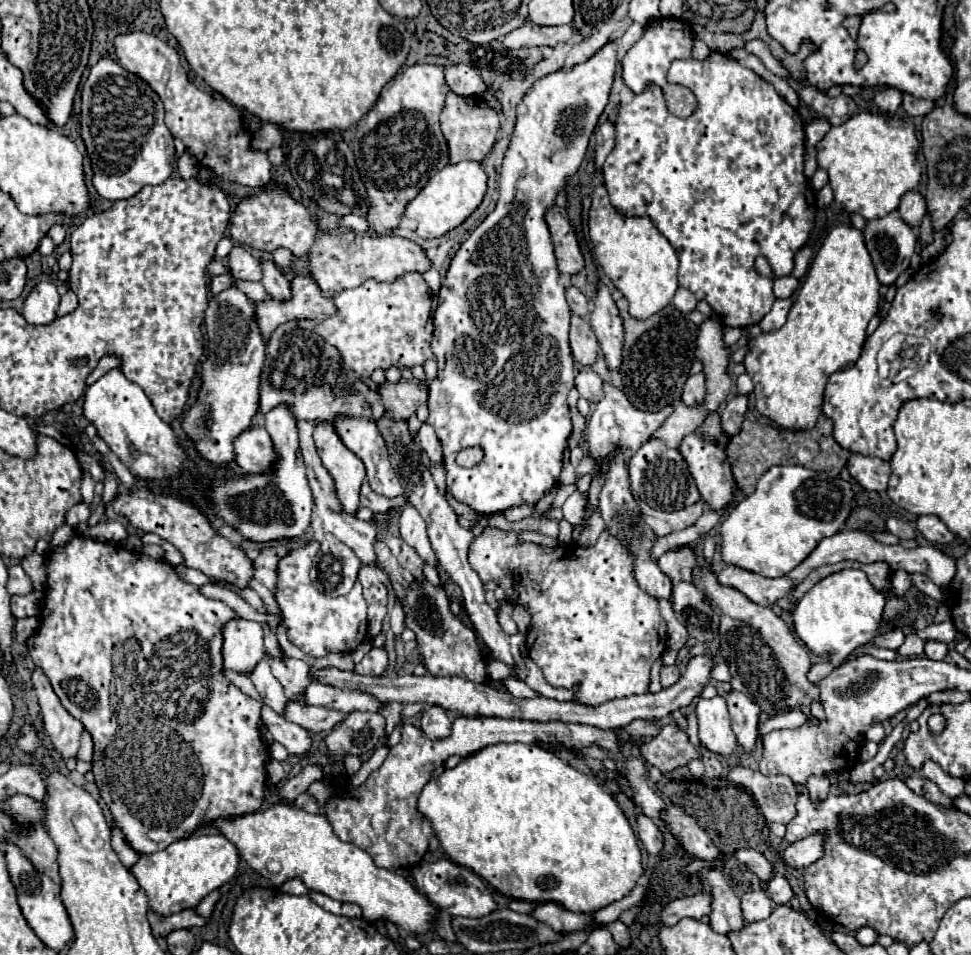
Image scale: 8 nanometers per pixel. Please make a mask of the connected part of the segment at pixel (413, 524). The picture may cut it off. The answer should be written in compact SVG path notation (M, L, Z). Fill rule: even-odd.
M406 496L406 508L402 508L398 520L400 520L402 538L412 548L416 548L416 552L426 560L426 564L438 568L438 558L434 556L430 540L428 540L428 534L426 534L426 522L418 514L418 510L408 502L408 496Z

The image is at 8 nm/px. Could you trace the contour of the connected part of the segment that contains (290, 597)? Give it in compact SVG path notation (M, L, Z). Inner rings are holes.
M310 542L304 548L290 550L278 562L278 582L276 582L274 598L280 606L284 624L288 628L288 640L294 646L298 646L304 654L318 654L318 658L322 658L332 652L356 650L356 646L366 638L368 622L366 622L366 600L362 596L360 582L356 582L354 588L340 598L322 596L312 586L308 572L318 548L320 548L318 542Z

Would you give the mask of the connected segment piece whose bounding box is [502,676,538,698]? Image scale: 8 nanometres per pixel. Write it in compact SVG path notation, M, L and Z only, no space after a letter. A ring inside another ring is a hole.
M508 676L508 678L502 680L502 682L504 682L504 686L508 688L508 692L510 692L512 696L516 696L516 698L534 698L534 696L538 696L524 680L516 680L516 678Z

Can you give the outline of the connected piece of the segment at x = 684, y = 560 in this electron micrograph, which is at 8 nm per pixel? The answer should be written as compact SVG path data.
M686 546L682 550L670 550L658 558L660 570L672 580L672 582L692 582L692 568L696 564L694 552Z

